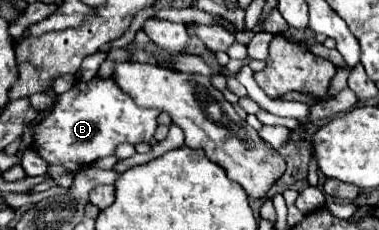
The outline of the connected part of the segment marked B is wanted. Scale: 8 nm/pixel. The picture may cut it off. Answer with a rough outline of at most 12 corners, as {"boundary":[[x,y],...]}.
{"boundary":[[76,80],[32,148],[70,172],[152,142],[158,110]]}

